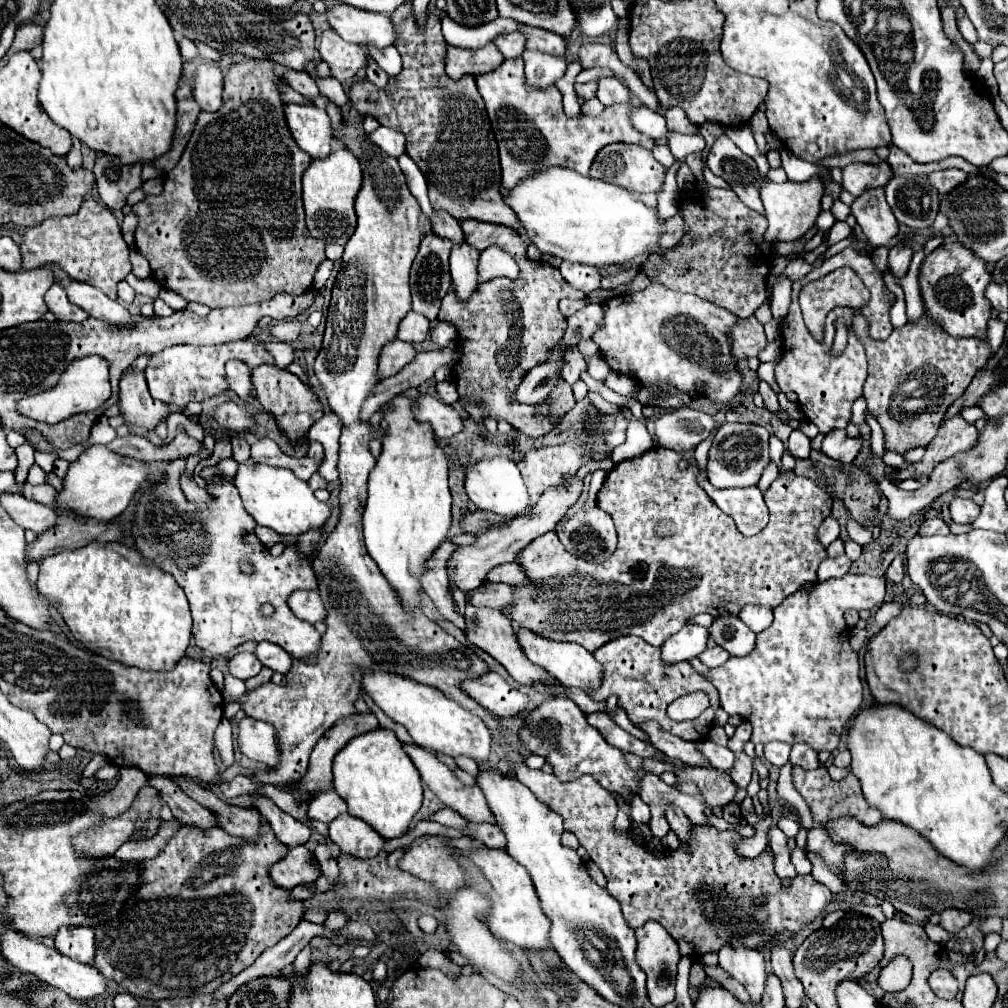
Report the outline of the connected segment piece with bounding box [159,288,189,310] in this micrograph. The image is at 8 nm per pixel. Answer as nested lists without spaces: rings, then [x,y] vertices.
[[[165,288],[159,292],[159,298],[161,298],[161,300],[165,300],[173,310],[185,310],[185,308],[187,308],[187,304],[189,304],[187,300],[183,300],[183,296],[179,296],[177,292],[165,290]]]

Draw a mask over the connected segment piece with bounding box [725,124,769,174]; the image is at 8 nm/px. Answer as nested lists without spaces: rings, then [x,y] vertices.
[[[745,124],[745,126],[731,126],[731,128],[725,128],[725,134],[737,144],[737,148],[739,148],[741,152],[745,152],[747,156],[751,156],[751,158],[757,162],[761,174],[767,174],[767,172],[769,172],[767,158],[759,154],[757,144],[755,144],[755,140],[753,140],[753,132],[751,132],[751,128],[749,128],[747,124]]]

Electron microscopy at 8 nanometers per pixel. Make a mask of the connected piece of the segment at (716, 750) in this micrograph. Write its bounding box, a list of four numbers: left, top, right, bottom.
[699,742,735,772]

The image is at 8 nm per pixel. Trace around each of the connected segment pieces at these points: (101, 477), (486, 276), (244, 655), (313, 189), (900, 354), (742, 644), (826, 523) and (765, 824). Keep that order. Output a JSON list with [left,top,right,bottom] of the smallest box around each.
[[57,446,149,520],[477,246,519,283],[229,652,263,680],[303,148,363,246],[852,313,989,454],[709,616,755,656],[817,516,839,546],[737,814,772,858]]

